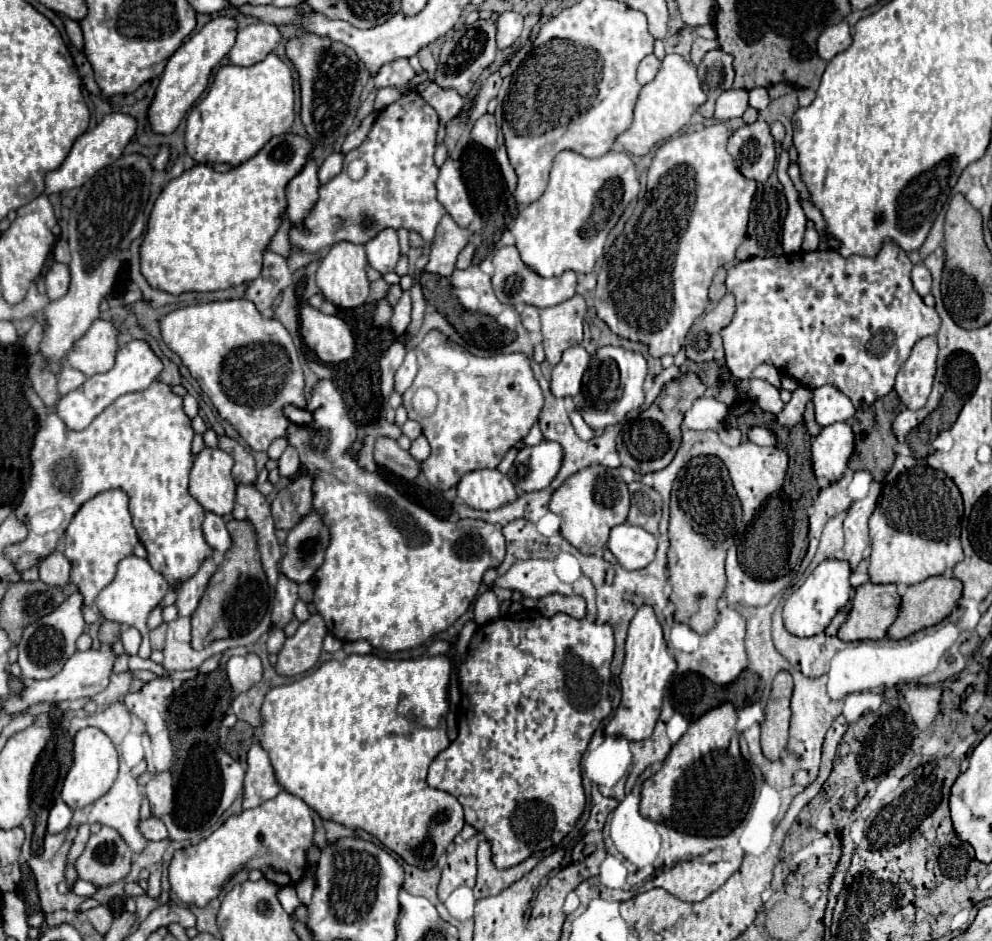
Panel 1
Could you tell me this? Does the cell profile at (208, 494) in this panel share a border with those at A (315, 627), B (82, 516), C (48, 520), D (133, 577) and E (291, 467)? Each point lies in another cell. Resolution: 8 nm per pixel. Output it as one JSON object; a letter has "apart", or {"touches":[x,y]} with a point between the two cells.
{"A":"apart","B":"apart","C":{"touches":[188,487]},"D":"apart","E":"apart"}

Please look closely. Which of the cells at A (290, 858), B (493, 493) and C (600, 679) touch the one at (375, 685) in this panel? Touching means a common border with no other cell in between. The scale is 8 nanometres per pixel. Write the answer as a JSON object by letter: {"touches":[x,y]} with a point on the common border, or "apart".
{"A":{"touches":[300,798]},"B":"apart","C":{"touches":[444,790]}}

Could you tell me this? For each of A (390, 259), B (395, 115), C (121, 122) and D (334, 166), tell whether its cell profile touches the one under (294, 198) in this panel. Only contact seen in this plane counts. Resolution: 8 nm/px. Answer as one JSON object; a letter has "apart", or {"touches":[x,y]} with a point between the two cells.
{"A":"apart","B":{"touches":[311,208]},"C":"apart","D":{"touches":[318,176]}}

